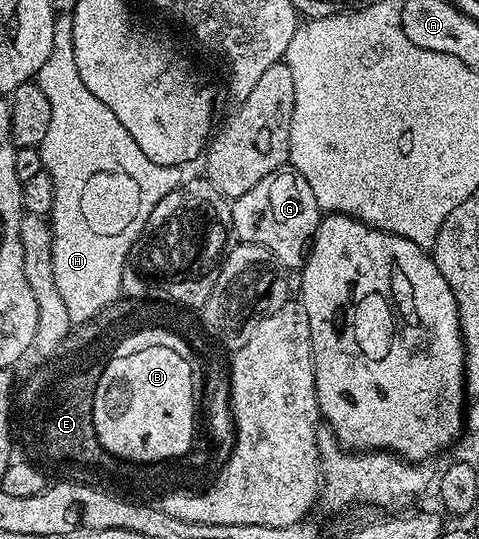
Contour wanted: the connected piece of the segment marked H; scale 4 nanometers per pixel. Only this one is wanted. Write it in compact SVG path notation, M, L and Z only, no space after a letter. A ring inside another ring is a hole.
M57 17L54 48L50 48L50 56L46 56L46 64L42 64L34 80L42 92L46 92L46 100L50 100L50 129L38 149L44 173L54 180L54 208L50 215L54 282L58 284L58 292L66 303L66 312L70 312L70 320L76 324L88 318L93 311L106 308L121 295L120 265L125 250L140 238L158 200L180 185L182 170L178 166L154 164L154 160L150 160L150 156L134 144L134 136L118 124L118 116L114 116L114 112L110 112L110 108L106 108L106 104L102 104L102 100L98 100L98 96L82 84L78 64L74 64L71 17Z

